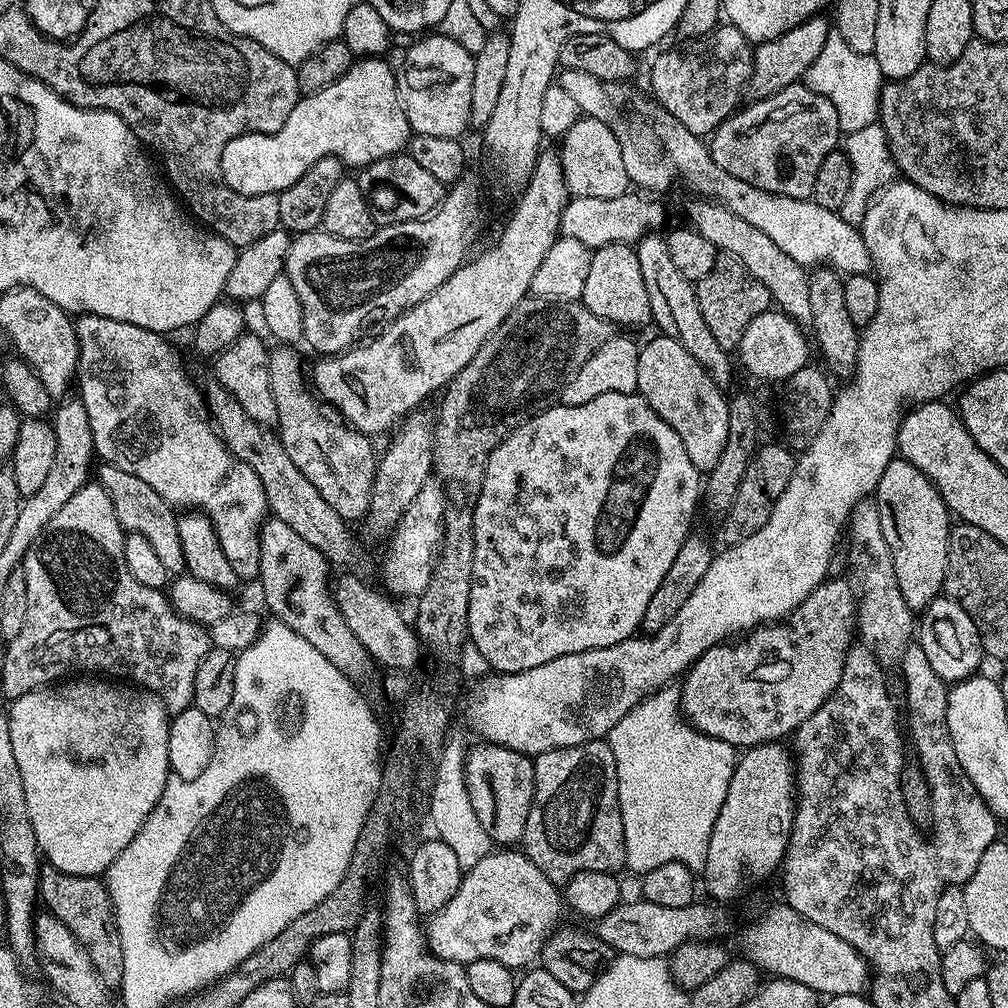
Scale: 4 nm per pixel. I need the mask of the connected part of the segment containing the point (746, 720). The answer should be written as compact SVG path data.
M829 578L815 588L787 618L749 631L746 638L744 638L748 640L742 641L741 644L725 642L723 644L716 644L710 650L706 650L706 654L702 654L696 659L696 663L688 669L682 680L684 688L682 687L682 691L680 692L680 702L684 719L687 720L693 728L696 728L700 732L705 732L707 736L713 736L722 742L730 742L737 750L747 750L759 744L774 744L783 741L785 739L783 736L791 737L796 729L802 726L802 722L806 722L812 717L814 710L818 710L832 697L834 690L838 686L838 682L842 678L842 670L846 666L848 651L852 649L854 641L857 639L858 592L851 583L849 584L850 585L844 580Z

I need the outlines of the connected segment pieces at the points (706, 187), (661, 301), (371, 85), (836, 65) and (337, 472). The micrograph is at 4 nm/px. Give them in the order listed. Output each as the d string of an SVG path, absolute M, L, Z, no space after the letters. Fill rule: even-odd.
M563 69L558 83L562 90L572 95L583 115L598 118L614 130L622 146L626 174L635 187L636 184L640 187L637 189L660 194L656 192L666 191L676 179L684 180L685 186L693 188L697 197L714 198L717 204L726 206L738 214L738 218L762 230L762 234L768 235L784 253L790 254L790 258L804 268L811 270L827 266L845 277L863 276L873 271L872 259L857 225L848 224L839 212L826 210L826 206L818 206L818 202L811 198L786 198L782 194L758 190L758 186L750 186L748 182L726 174L726 170L714 162L709 145L701 137L690 134L690 130L686 130L686 126L682 126L682 122L678 122L667 110L654 107L651 99L632 96L631 90L623 83L594 78L594 74L586 74L584 70Z
M649 234L642 237L635 245L638 256L638 267L642 270L642 282L646 282L646 294L650 294L651 323L657 324L663 335L674 338L710 374L716 384L727 386L732 380L732 360L729 349L718 346L714 334L702 319L702 312L698 310L696 285L691 280L682 278L678 266L670 259L667 239L660 234Z
M357 59L333 84L301 98L282 130L248 132L226 142L224 181L242 196L270 196L294 186L318 158L337 156L349 169L359 170L378 158L403 153L410 139L408 115L396 89L396 72L386 61Z
M829 31L826 46L815 58L804 82L812 92L826 97L837 110L841 133L848 135L877 121L880 94L884 85L881 67L873 54L858 54L836 31Z
M276 346L268 353L268 369L270 370L270 390L274 394L274 406L278 406L278 422L275 431L278 433L286 453L298 470L310 480L311 485L322 494L326 500L347 522L360 522L368 515L372 483L376 477L378 452L372 449L373 441L363 432L357 431L346 423L343 416L332 407L324 403L310 387L306 379L306 364L300 361L300 356L292 346Z

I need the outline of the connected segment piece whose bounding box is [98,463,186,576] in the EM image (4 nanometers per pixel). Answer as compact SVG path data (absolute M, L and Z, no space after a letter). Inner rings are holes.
M113 464L99 465L98 482L106 490L106 494L110 494L110 502L114 502L118 522L124 527L125 533L133 532L141 536L158 555L158 560L169 575L181 575L186 570L185 555L182 554L177 517L172 505L162 499L158 490L146 486L142 478L134 478L134 474L126 474L126 470L116 468Z

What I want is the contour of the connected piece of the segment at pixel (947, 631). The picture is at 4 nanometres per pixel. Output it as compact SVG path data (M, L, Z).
M943 594L919 613L918 647L926 654L934 674L949 686L977 675L981 671L980 663L986 660L978 626L974 626L970 614L966 614L956 600L949 600Z

